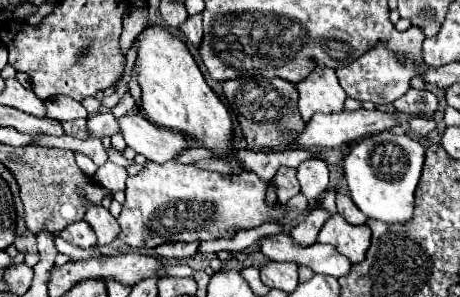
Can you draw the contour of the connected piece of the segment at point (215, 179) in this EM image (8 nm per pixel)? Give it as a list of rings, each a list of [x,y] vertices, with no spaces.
[[[148,161],[138,175],[126,181],[126,203],[118,217],[122,227],[120,239],[138,249],[152,249],[176,241],[230,239],[242,229],[274,223],[286,215],[280,203],[268,205],[264,201],[266,187],[266,181],[252,171],[230,177],[178,161],[168,161],[164,165]]]

